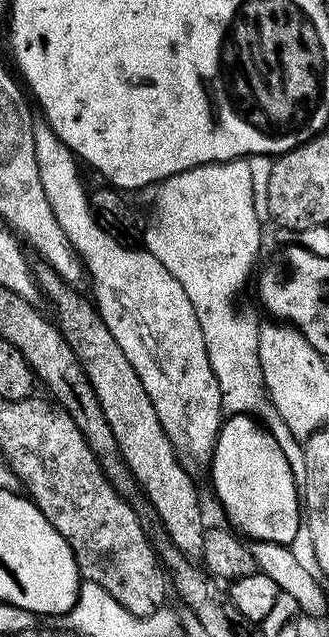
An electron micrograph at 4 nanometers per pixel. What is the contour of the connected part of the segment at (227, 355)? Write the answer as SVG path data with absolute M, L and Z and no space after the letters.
M248 160L218 161L212 165L196 165L182 173L166 177L156 186L157 209L161 212L161 221L165 224L165 233L147 245L147 251L179 279L179 287L187 291L187 299L191 299L191 307L195 307L195 315L199 319L199 327L203 331L203 339L207 347L207 355L211 359L211 371L215 371L215 379L221 392L221 407L226 414L245 414L252 417L270 433L271 438L279 443L290 468L291 475L297 483L304 482L307 475L305 462L305 446L295 435L291 435L291 427L283 423L283 415L275 407L275 403L265 390L263 367L259 363L259 321L240 313L233 306L237 292L254 276L253 263L257 252L261 249L262 218L255 215L255 199L251 187L251 167Z

